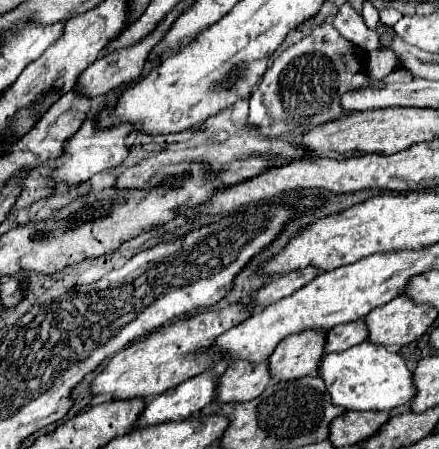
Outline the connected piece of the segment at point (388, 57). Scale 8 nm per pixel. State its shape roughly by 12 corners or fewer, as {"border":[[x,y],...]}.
{"border":[[389,49],[368,53],[367,72],[383,80],[399,58]]}

